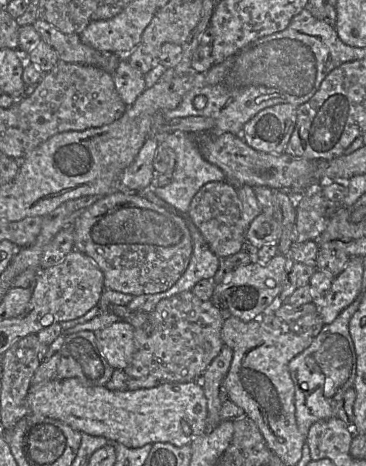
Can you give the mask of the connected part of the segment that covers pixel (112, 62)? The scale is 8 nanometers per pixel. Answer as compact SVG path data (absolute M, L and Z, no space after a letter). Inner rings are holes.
M37 19L32 25L41 40L50 45L64 63L74 63L98 67L110 74L116 70L122 56L96 50L81 42L77 34L64 34L44 20Z

